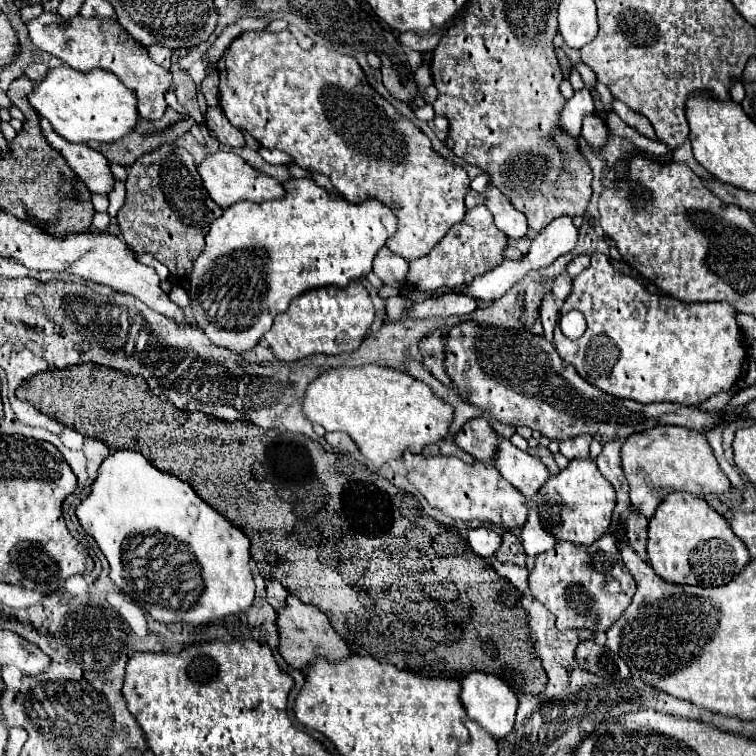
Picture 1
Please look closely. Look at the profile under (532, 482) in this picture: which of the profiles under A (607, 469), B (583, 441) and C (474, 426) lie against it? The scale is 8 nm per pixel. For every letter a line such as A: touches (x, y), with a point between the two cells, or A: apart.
A: apart
B: apart
C: touches (495, 449)

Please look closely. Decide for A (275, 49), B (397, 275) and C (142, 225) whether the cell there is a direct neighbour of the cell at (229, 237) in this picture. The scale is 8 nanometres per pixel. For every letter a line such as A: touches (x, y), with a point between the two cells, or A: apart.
A: touches (382, 202)
B: touches (374, 257)
C: touches (203, 244)

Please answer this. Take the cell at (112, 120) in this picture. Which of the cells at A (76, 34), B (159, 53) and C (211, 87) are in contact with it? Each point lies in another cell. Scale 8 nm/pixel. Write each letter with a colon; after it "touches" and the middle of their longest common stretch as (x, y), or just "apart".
A: touches (111, 73)
B: apart
C: apart

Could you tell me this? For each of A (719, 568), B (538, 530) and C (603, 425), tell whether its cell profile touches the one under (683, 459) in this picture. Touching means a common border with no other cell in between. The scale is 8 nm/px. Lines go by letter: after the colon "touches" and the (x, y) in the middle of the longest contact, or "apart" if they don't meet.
A: touches (669, 494)
B: apart
C: touches (662, 425)

